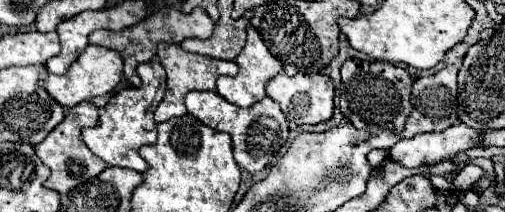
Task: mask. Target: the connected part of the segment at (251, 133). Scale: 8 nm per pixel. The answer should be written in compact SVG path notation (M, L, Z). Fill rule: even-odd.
M192 91L186 95L184 103L188 107L188 113L198 117L204 125L230 133L234 145L234 159L248 173L262 171L280 151L280 147L288 141L288 119L280 111L280 105L270 97L264 97L260 103L242 109L228 103L216 91Z

